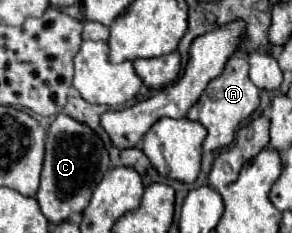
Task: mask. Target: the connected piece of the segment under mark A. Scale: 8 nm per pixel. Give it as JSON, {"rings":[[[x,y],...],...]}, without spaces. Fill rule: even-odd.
{"rings":[[[232,55],[218,79],[212,79],[208,87],[204,89],[198,103],[188,111],[190,121],[198,121],[206,127],[208,135],[204,139],[204,151],[214,151],[220,147],[226,147],[234,141],[234,133],[246,117],[250,117],[260,103],[260,91],[248,77],[248,63],[240,59],[238,55]]]}

